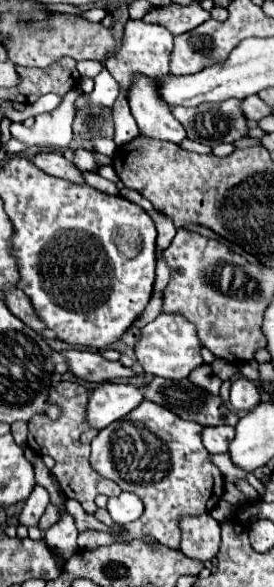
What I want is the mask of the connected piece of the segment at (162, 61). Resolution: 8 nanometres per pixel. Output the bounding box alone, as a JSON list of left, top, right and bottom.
[104,19,172,91]

